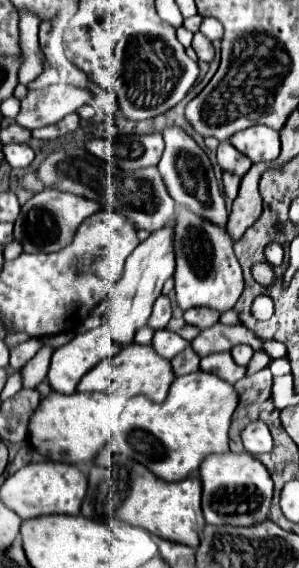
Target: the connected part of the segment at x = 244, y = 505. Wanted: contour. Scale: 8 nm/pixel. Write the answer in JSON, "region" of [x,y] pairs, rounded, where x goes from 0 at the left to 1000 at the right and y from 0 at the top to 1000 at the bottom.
{"region":[[[729,798],[696,801],[669,819],[676,843],[676,900],[702,924],[829,928],[890,914],[910,882],[910,843],[896,826],[836,798]]]}

